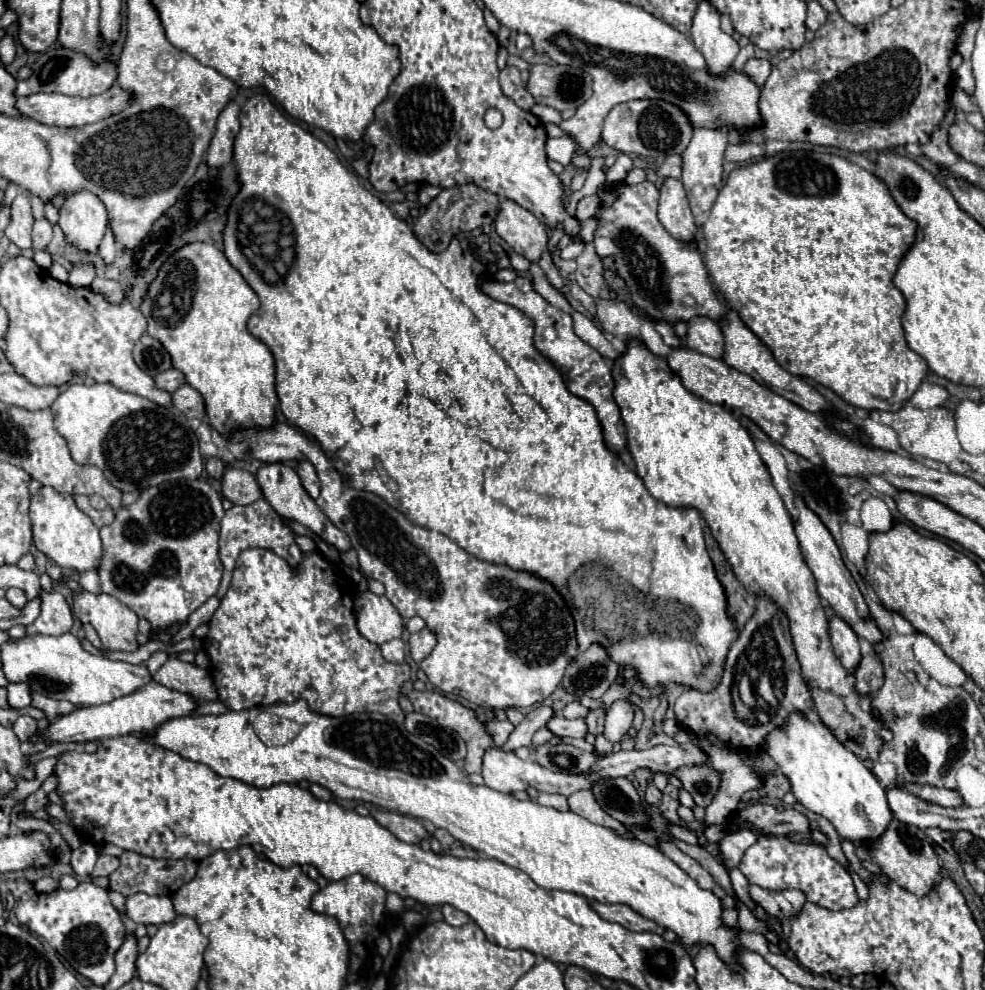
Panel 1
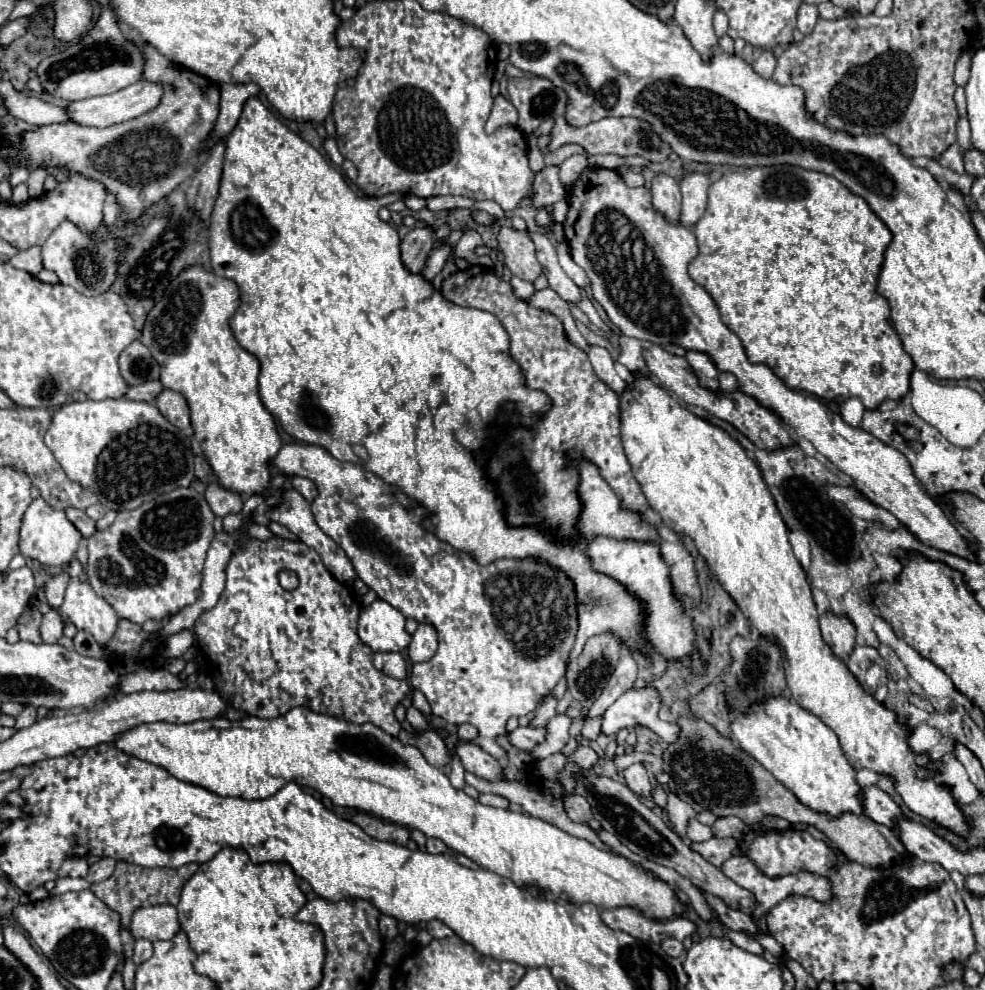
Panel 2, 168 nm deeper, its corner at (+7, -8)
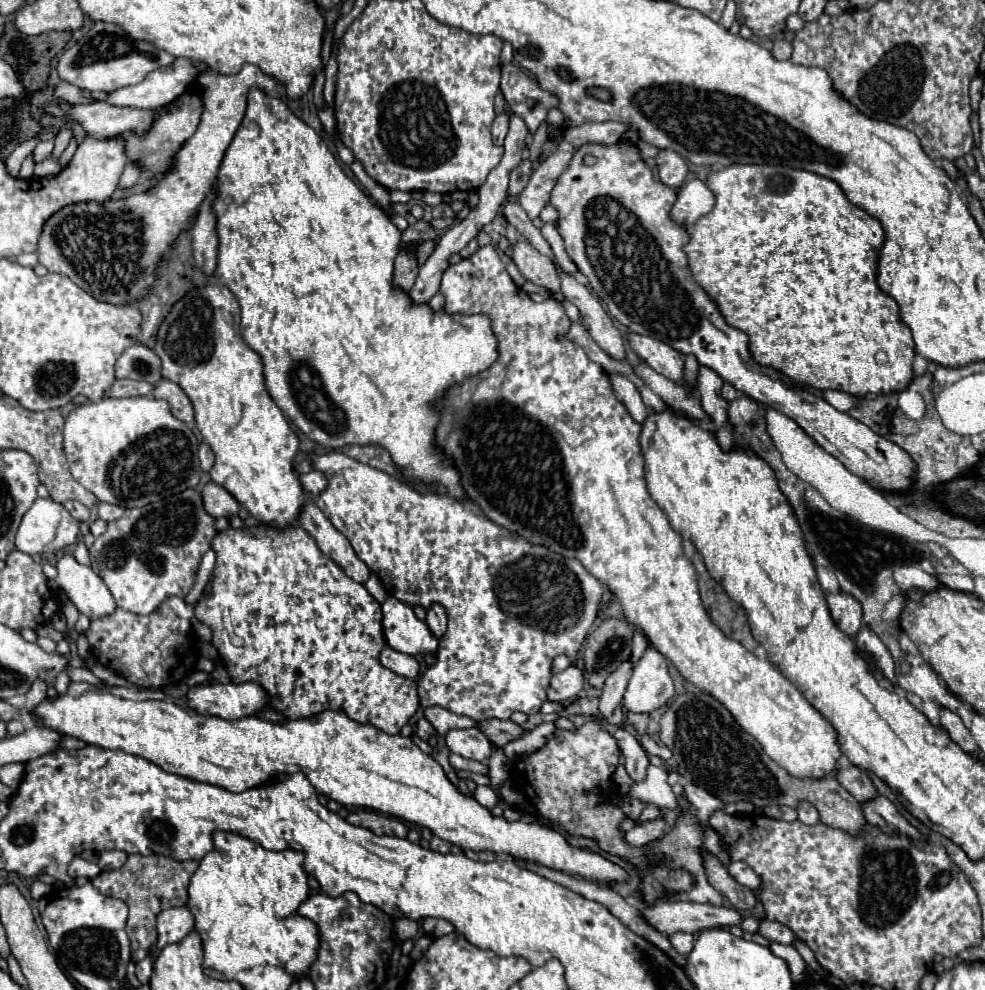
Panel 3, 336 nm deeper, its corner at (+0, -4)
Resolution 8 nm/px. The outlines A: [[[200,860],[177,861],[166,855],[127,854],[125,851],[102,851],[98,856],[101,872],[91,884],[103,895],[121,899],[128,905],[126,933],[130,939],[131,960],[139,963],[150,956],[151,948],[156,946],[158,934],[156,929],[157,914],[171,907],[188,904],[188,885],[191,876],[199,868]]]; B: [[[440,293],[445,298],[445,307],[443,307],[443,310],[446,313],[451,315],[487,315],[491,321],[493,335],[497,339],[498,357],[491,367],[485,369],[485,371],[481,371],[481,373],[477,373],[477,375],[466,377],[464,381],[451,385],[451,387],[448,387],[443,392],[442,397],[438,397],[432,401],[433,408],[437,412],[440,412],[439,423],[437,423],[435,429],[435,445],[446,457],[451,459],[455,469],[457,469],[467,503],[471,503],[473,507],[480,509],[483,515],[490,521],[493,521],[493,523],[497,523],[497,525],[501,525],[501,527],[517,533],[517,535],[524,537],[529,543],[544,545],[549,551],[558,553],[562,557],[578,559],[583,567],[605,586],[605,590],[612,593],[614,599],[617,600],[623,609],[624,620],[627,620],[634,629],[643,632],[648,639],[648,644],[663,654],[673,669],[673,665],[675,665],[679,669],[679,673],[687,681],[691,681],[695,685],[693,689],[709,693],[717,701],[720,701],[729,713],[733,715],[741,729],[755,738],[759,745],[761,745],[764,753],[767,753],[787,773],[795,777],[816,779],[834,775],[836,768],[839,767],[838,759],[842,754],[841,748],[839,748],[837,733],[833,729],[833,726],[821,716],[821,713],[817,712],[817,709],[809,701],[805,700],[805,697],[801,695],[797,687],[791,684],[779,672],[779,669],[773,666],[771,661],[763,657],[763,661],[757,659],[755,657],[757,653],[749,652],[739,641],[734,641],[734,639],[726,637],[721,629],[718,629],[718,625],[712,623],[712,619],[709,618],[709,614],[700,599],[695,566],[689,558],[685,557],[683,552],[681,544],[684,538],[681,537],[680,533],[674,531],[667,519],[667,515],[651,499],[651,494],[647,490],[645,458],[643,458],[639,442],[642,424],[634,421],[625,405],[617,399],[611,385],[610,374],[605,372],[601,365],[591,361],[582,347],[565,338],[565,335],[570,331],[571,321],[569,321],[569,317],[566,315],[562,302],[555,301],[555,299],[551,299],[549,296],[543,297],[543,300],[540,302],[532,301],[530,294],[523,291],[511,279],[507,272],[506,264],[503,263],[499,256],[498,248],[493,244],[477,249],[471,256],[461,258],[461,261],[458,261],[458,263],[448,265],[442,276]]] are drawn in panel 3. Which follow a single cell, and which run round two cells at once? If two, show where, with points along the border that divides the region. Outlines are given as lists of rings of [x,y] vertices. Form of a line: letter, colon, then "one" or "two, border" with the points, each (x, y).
A: two, border (128, 855), (126, 861), (118, 868), (101, 872)
B: one

